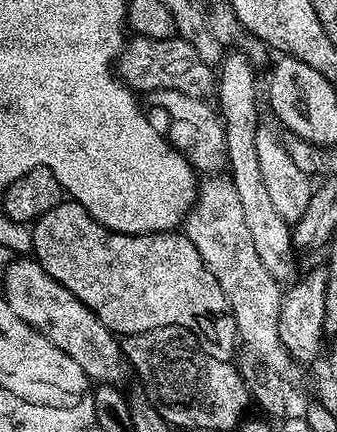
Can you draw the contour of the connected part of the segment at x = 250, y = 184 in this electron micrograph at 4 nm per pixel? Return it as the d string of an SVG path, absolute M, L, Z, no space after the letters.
M234 114L234 118L223 120L228 154L228 174L233 186L239 193L243 205L244 220L251 233L252 244L260 257L260 262L269 274L280 284L293 283L298 276L296 272L296 251L293 244L291 225L284 221L280 212L273 207L273 201L265 190L264 178L260 171L260 162L256 153L256 132L260 114Z

